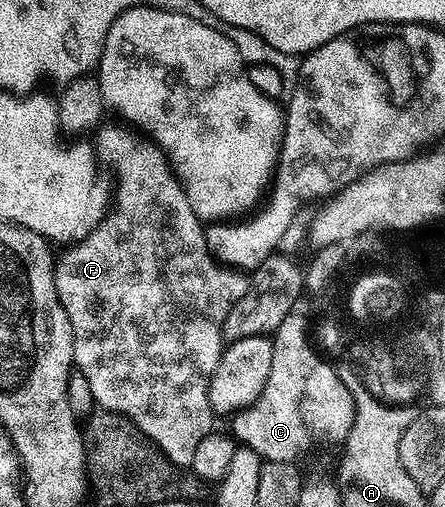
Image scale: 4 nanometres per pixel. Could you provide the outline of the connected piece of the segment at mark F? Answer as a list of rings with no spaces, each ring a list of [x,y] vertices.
[[[105,123],[99,129],[99,132],[101,132],[96,140],[94,139],[94,142],[98,147],[101,159],[103,161],[105,159],[117,171],[116,176],[120,182],[120,190],[117,194],[115,191],[114,194],[115,208],[87,239],[61,251],[64,253],[61,256],[59,253],[54,264],[58,298],[66,310],[66,318],[70,318],[70,326],[72,327],[74,368],[75,371],[86,374],[86,382],[90,382],[90,394],[94,394],[96,404],[99,407],[109,408],[112,412],[120,412],[127,416],[143,430],[145,436],[164,453],[164,457],[170,463],[188,466],[194,457],[194,450],[198,449],[198,444],[202,441],[202,438],[206,438],[214,431],[214,425],[212,425],[214,413],[210,404],[210,394],[208,393],[210,380],[214,370],[218,370],[220,355],[224,353],[226,347],[224,323],[230,314],[230,310],[238,302],[238,298],[242,298],[242,294],[246,294],[250,280],[241,271],[233,270],[218,263],[212,253],[208,251],[205,225],[194,214],[182,186],[176,181],[176,176],[172,172],[166,154],[159,146],[131,127],[121,126],[119,123],[116,123],[117,125],[107,124]]]

